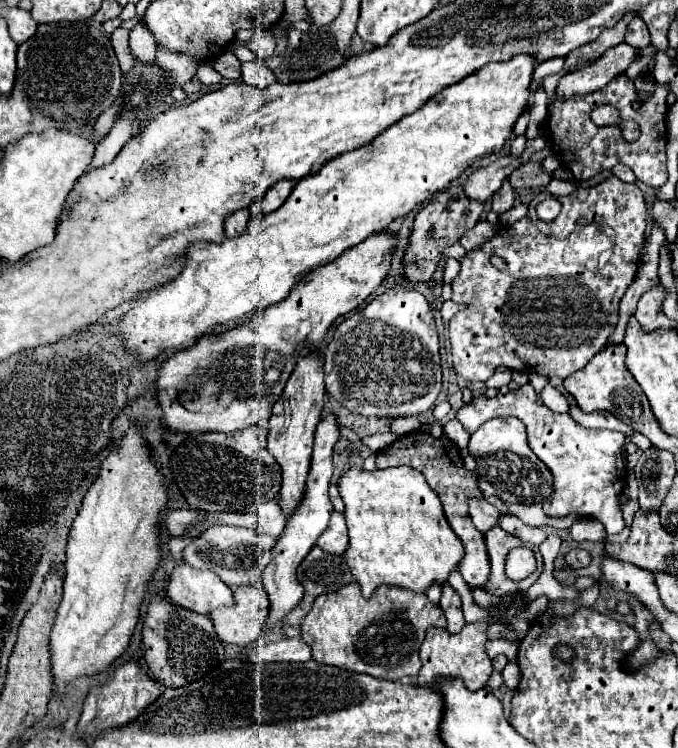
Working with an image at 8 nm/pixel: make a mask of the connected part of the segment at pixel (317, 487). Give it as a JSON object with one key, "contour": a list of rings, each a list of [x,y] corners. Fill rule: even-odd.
{"contour":[[[330,411],[328,415],[322,417],[322,421],[318,423],[316,429],[316,439],[314,439],[314,453],[312,453],[312,465],[310,465],[310,475],[308,475],[308,483],[306,483],[306,495],[300,503],[300,507],[292,513],[292,517],[286,523],[286,529],[282,533],[282,537],[276,543],[276,549],[272,551],[272,561],[264,571],[264,585],[270,597],[270,615],[268,615],[268,625],[274,627],[278,623],[282,623],[286,619],[286,615],[296,609],[296,605],[300,605],[302,597],[304,597],[304,587],[298,581],[296,569],[302,563],[302,559],[308,555],[308,551],[316,545],[316,539],[320,537],[320,533],[326,529],[328,519],[334,511],[330,499],[328,499],[328,485],[330,485],[330,477],[332,477],[332,447],[340,437],[340,427],[338,427],[338,417],[336,411]]]}

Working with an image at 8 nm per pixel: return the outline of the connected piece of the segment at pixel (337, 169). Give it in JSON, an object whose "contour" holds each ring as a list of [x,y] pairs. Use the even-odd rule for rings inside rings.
{"contour":[[[520,55],[512,61],[486,64],[480,73],[472,73],[472,77],[466,77],[464,81],[436,93],[436,97],[430,97],[428,103],[396,121],[368,145],[362,145],[352,153],[342,153],[340,157],[334,157],[334,161],[328,161],[320,173],[300,179],[284,205],[274,213],[250,219],[250,229],[244,235],[236,239],[224,239],[220,245],[192,245],[192,249],[186,253],[186,265],[182,273],[168,285],[162,285],[150,291],[148,297],[140,299],[116,325],[116,331],[122,337],[112,335],[104,349],[122,355],[124,349],[120,341],[126,341],[126,345],[132,347],[138,355],[138,361],[144,363],[158,357],[160,353],[192,347],[192,343],[196,343],[202,335],[212,333],[216,325],[244,319],[252,311],[256,313],[284,301],[290,289],[310,271],[332,263],[346,249],[362,243],[374,233],[384,231],[394,219],[408,215],[414,207],[422,205],[428,197],[458,179],[478,157],[500,151],[506,139],[512,135],[516,119],[528,109],[530,83],[536,65],[538,61],[532,55]]]}

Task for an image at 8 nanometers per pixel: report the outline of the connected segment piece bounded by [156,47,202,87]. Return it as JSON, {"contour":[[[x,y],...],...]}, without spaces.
{"contour":[[[158,47],[156,51],[156,63],[170,71],[170,77],[168,77],[168,87],[176,87],[176,85],[182,85],[186,81],[190,81],[198,67],[202,65],[200,59],[196,59],[194,55],[188,55],[188,53],[174,53],[174,51],[166,51],[162,47]]]}

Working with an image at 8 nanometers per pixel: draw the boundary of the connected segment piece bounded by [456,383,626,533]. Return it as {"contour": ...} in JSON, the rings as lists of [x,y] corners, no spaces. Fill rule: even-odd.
{"contour":[[[530,383],[520,385],[506,395],[496,397],[474,397],[472,403],[464,405],[456,419],[464,425],[468,433],[474,433],[484,421],[494,417],[518,417],[528,429],[530,449],[548,465],[554,475],[554,493],[544,501],[544,511],[548,517],[564,517],[578,511],[586,517],[602,521],[608,533],[620,533],[624,529],[624,519],[620,511],[620,495],[626,483],[626,465],[622,455],[622,445],[626,441],[624,433],[616,431],[594,431],[578,425],[568,413],[554,413],[546,405],[538,405],[536,391]]]}

